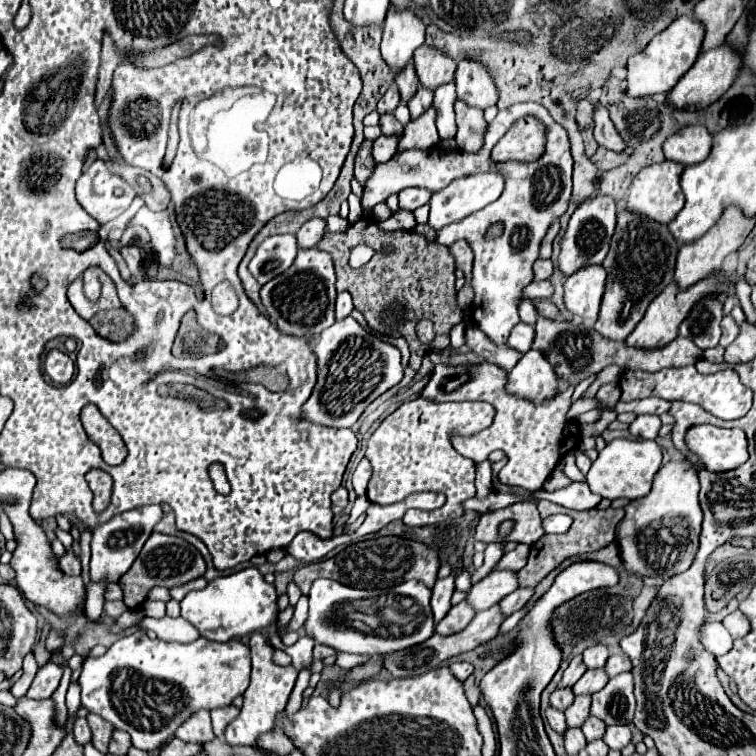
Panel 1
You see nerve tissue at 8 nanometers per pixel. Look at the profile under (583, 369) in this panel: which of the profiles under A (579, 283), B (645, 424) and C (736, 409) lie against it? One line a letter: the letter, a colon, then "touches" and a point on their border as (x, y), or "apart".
A: touches (583, 324)
B: apart
C: touches (658, 369)

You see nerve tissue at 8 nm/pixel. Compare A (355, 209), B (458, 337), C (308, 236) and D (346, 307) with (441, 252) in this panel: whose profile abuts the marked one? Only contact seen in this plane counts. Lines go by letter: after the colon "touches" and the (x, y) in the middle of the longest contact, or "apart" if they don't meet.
A: touches (357, 220)
B: touches (450, 331)
C: touches (321, 238)
D: touches (350, 294)

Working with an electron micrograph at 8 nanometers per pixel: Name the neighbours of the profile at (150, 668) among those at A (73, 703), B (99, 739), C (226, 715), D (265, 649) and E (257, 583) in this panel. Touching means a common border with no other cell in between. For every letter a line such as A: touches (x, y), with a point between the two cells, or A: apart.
A: touches (79, 693)
B: touches (102, 718)
C: touches (220, 707)
D: touches (251, 670)
E: touches (217, 640)

